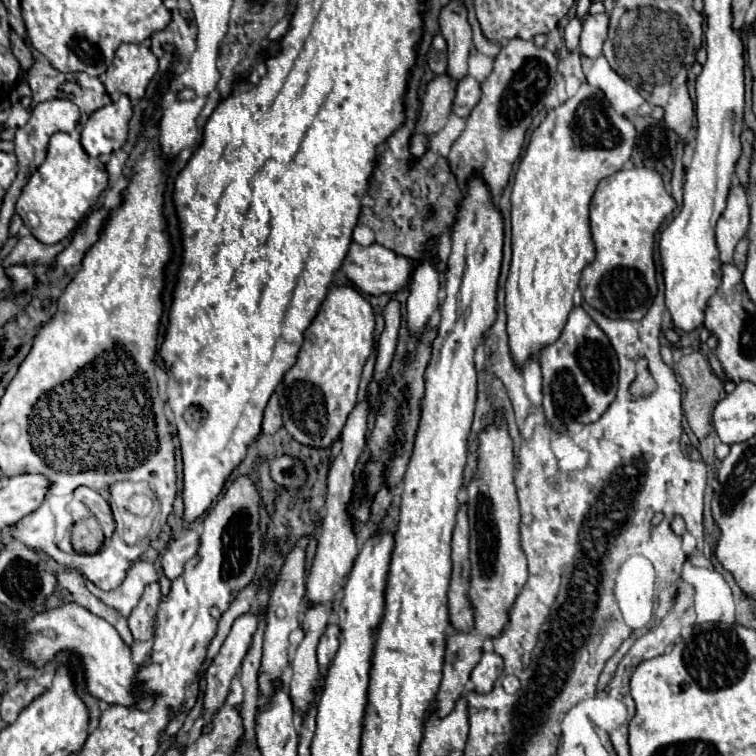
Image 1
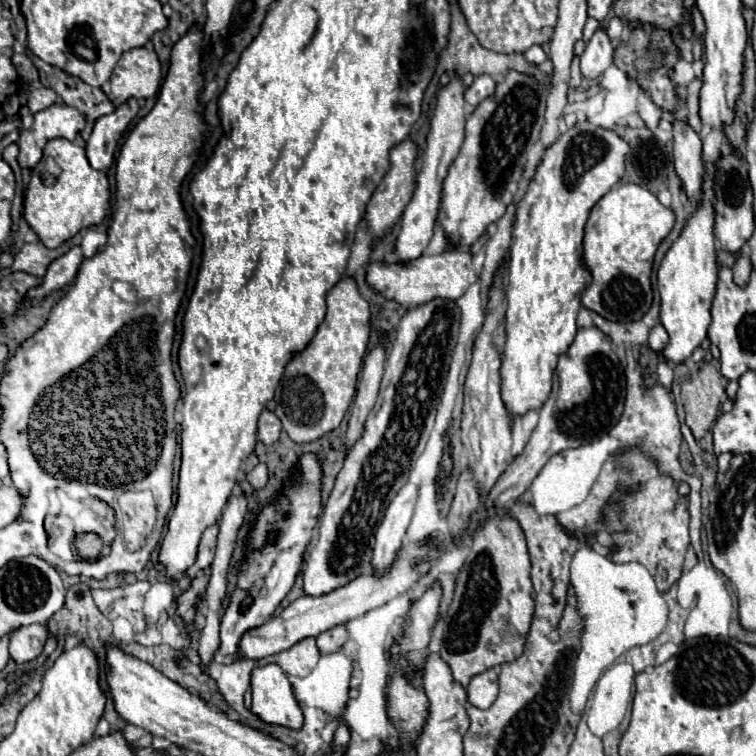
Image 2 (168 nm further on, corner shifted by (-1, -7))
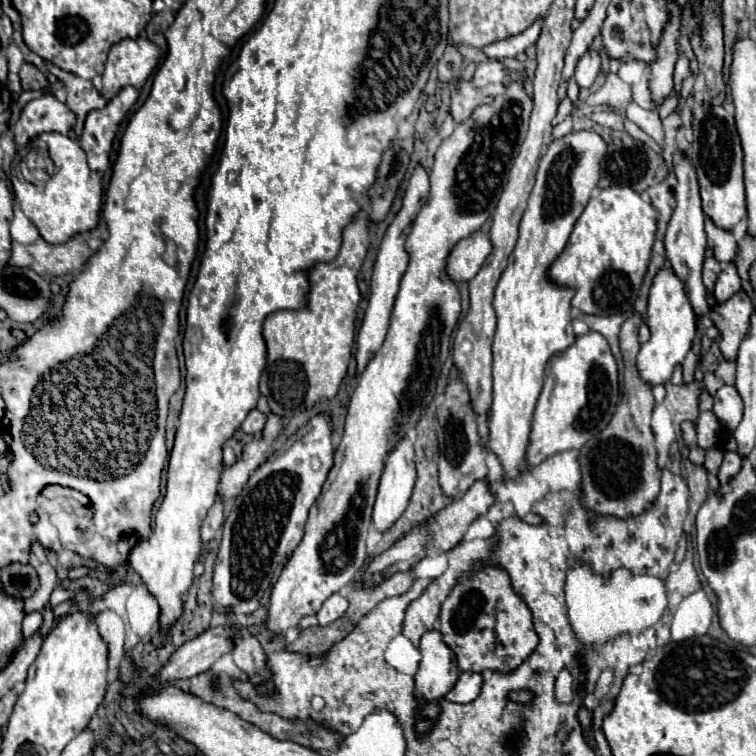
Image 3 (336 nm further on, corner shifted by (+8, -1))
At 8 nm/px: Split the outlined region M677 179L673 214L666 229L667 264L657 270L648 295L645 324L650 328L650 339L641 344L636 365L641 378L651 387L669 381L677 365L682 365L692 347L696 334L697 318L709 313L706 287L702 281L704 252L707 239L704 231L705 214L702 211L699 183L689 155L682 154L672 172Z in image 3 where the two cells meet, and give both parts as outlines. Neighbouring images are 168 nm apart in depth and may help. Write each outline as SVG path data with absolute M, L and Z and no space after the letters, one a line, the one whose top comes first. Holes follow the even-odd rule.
M682 154L680 161L672 172L677 179L673 193L675 195L673 214L666 229L664 245L666 245L667 264L671 265L684 282L692 309L697 316L708 314L709 306L706 302L706 287L702 281L704 252L707 248L707 239L704 231L705 214L702 211L699 193L699 183L694 164L689 155Z
M671 265L657 270L648 295L645 324L650 328L650 339L641 344L636 365L641 378L651 387L669 381L677 365L682 365L692 347L696 334L697 314L692 309L684 282Z

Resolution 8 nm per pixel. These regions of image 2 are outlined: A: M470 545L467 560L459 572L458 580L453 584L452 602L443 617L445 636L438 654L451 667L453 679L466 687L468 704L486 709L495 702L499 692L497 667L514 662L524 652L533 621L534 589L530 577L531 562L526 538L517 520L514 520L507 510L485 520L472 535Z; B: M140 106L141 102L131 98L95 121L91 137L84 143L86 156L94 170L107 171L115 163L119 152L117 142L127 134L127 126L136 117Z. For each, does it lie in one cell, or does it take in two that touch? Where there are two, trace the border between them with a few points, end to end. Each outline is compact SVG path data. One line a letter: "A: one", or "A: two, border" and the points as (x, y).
A: two, border (496, 668), (489, 667), (481, 673), (477, 673), (468, 682), (466, 687)
B: one

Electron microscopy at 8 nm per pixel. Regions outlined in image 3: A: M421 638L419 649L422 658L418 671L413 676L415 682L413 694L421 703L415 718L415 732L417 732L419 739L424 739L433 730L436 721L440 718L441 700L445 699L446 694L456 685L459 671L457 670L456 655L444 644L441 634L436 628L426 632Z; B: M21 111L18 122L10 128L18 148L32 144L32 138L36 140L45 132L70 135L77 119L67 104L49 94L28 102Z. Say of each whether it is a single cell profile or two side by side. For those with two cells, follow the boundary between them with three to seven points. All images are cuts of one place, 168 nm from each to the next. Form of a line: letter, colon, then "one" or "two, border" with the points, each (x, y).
A: one
B: one

